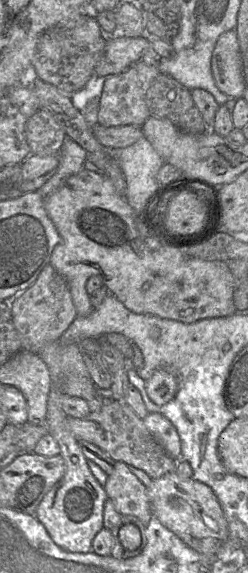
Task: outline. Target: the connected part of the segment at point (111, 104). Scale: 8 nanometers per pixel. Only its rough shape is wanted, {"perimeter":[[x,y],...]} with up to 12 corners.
{"perimeter":[[150,49],[105,79],[97,124],[142,126],[146,93],[160,74]]}

